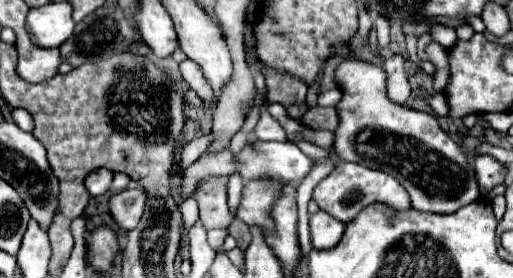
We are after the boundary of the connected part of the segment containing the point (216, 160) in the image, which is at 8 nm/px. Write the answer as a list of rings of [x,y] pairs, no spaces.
[[[248,141],[238,153],[232,153],[232,149],[222,149],[218,153],[204,153],[196,163],[192,163],[184,173],[182,173],[182,183],[180,183],[180,199],[186,201],[206,179],[210,177],[230,177],[234,173],[238,173],[244,181],[250,179],[264,179],[264,177],[272,177],[272,179],[282,179],[286,183],[298,185],[298,181],[310,171],[310,157],[306,157],[298,145],[288,143],[288,141]]]

